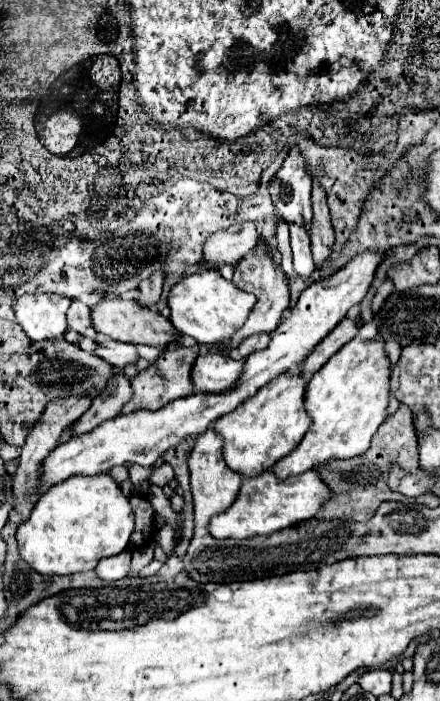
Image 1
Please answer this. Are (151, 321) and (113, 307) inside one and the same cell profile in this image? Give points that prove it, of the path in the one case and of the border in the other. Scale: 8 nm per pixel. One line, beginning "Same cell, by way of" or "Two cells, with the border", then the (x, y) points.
Same cell, by way of (125, 322)

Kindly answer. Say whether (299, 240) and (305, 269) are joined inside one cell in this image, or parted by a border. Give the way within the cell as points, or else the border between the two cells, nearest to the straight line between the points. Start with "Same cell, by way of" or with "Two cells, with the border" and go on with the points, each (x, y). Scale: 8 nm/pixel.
Same cell, by way of (298, 255)

